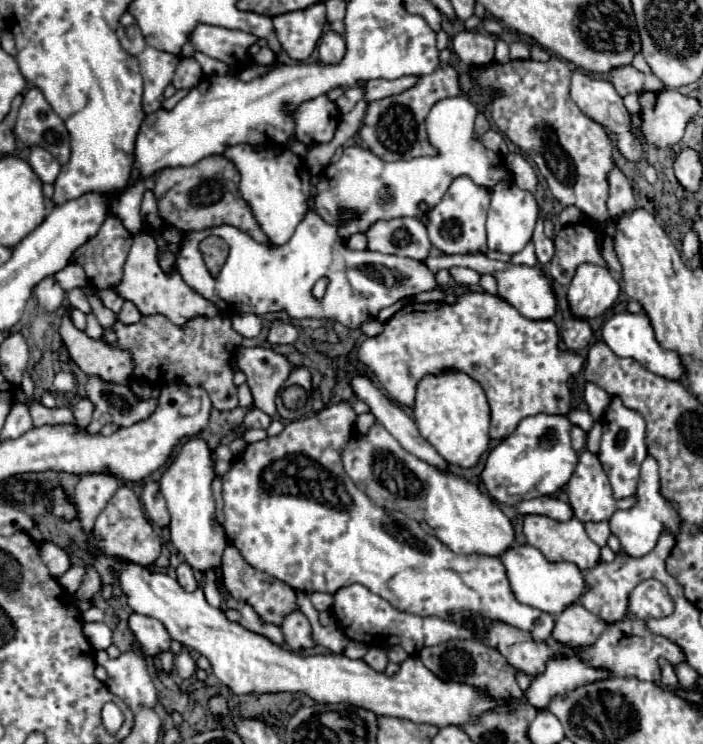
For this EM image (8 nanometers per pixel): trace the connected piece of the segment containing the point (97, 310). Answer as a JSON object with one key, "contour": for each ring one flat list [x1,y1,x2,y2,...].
{"contour":[[85,288,85,294,89,296,89,302,91,302,91,306,93,306,93,314,97,316,97,322,99,322,105,330,113,330,115,320,117,320,117,314,113,314,109,308,105,308,105,306,101,304,101,300,95,296,95,292,91,292,91,290]]}

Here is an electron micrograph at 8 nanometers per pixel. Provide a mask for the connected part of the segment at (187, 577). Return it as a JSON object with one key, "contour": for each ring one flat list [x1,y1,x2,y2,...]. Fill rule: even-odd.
{"contour":[[181,564,177,568,177,582,187,590,187,592,193,592,197,588,197,580,193,576,193,570,189,564]]}

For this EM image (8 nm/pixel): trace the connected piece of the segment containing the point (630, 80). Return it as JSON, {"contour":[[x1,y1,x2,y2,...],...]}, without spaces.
{"contour":[[629,66,629,68,615,68,611,72,611,82,613,82,615,90,619,92,619,96,637,94,637,92,643,90,643,74,639,70,635,70,633,66]]}

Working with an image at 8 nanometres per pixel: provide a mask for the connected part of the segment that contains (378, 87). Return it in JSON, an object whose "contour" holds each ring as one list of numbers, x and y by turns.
{"contour":[[403,76,397,80,369,80,365,82,365,102,381,100,393,94,401,94,417,82,417,76]]}

